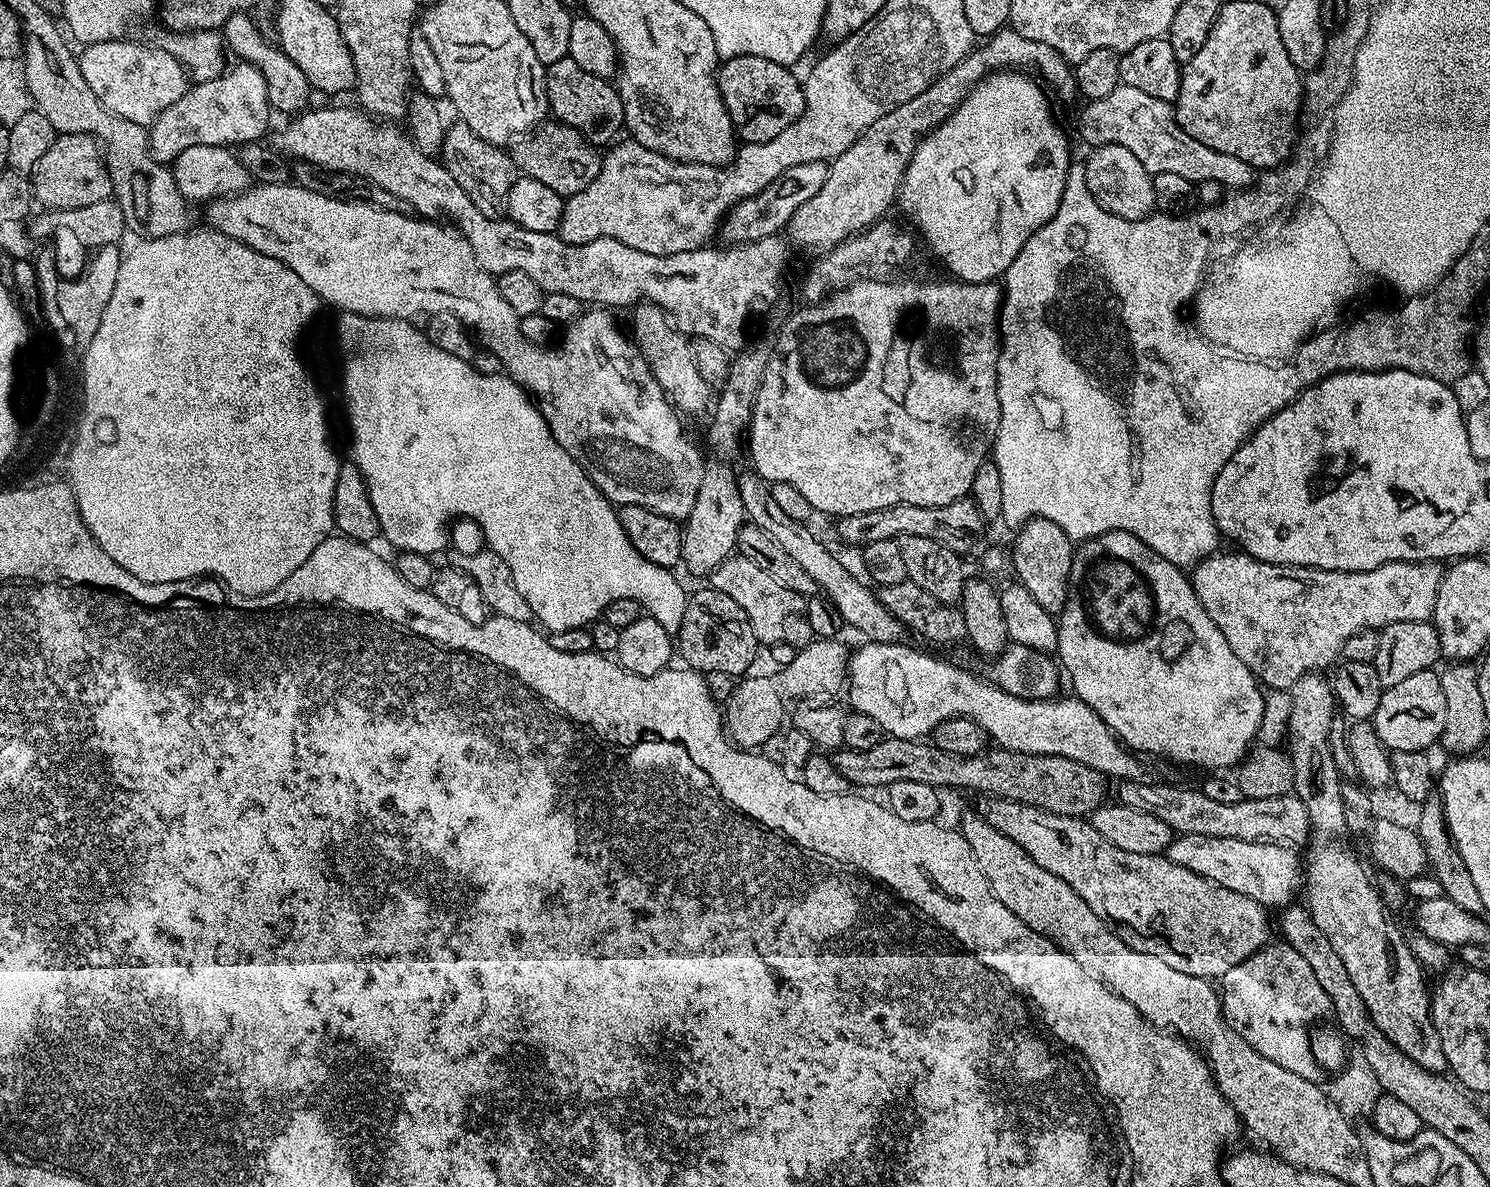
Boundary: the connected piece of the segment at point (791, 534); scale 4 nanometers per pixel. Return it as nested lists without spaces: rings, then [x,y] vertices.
[[[741,471],[738,479],[740,482],[740,493],[742,494],[742,506],[744,507],[745,517],[751,523],[757,524],[762,530],[770,534],[783,550],[786,550],[790,557],[806,570],[814,582],[817,583],[819,591],[826,599],[838,610],[838,614],[844,619],[845,625],[849,629],[853,628],[856,632],[864,635],[865,641],[873,644],[898,644],[901,643],[900,632],[905,631],[902,622],[886,610],[886,606],[880,601],[879,595],[863,579],[859,580],[814,533],[808,524],[798,522],[794,518],[788,517],[782,509],[778,507],[778,502],[774,502],[774,494],[767,480],[756,475],[755,471]]]

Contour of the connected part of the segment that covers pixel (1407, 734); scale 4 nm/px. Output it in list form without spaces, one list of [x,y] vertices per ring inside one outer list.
[[[1427,668],[1398,682],[1398,686],[1385,688],[1378,702],[1378,710],[1370,721],[1376,727],[1378,738],[1392,752],[1410,750],[1422,752],[1439,741],[1446,726],[1446,694],[1442,690],[1440,672]]]

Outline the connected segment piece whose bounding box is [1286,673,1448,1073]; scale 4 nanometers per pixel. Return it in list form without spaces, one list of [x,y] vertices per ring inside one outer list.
[[[1308,673],[1290,689],[1292,698],[1290,706],[1290,726],[1286,741],[1287,751],[1292,757],[1294,766],[1294,795],[1306,806],[1306,812],[1312,823],[1310,847],[1306,856],[1306,907],[1318,925],[1318,930],[1326,934],[1330,946],[1342,958],[1346,971],[1350,973],[1350,982],[1362,994],[1362,1002],[1366,1002],[1366,1010],[1370,1010],[1370,1018],[1374,1018],[1374,1026],[1406,1054],[1406,1058],[1414,1058],[1418,1066],[1427,1072],[1443,1073],[1448,1067],[1446,1054],[1442,1054],[1442,1041],[1438,1038],[1438,1030],[1434,1030],[1432,1010],[1430,1007],[1430,988],[1424,985],[1425,969],[1417,962],[1412,952],[1412,945],[1400,933],[1400,928],[1384,913],[1386,907],[1377,885],[1368,881],[1368,872],[1360,865],[1360,860],[1348,849],[1347,844],[1340,840],[1346,836],[1346,814],[1342,814],[1342,779],[1338,767],[1334,764],[1331,753],[1331,723],[1338,714],[1338,705],[1332,692],[1331,683],[1319,673]]]

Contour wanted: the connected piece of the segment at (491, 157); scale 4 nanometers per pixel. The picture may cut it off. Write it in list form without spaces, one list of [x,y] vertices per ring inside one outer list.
[[[456,122],[453,128],[451,125],[447,129],[444,136],[442,163],[450,170],[454,182],[458,182],[458,186],[462,186],[466,194],[470,194],[470,202],[474,202],[474,206],[478,206],[478,210],[482,210],[486,218],[498,220],[507,213],[510,186],[514,186],[518,169],[516,161],[501,145],[478,138],[478,134],[470,130],[470,126]]]

